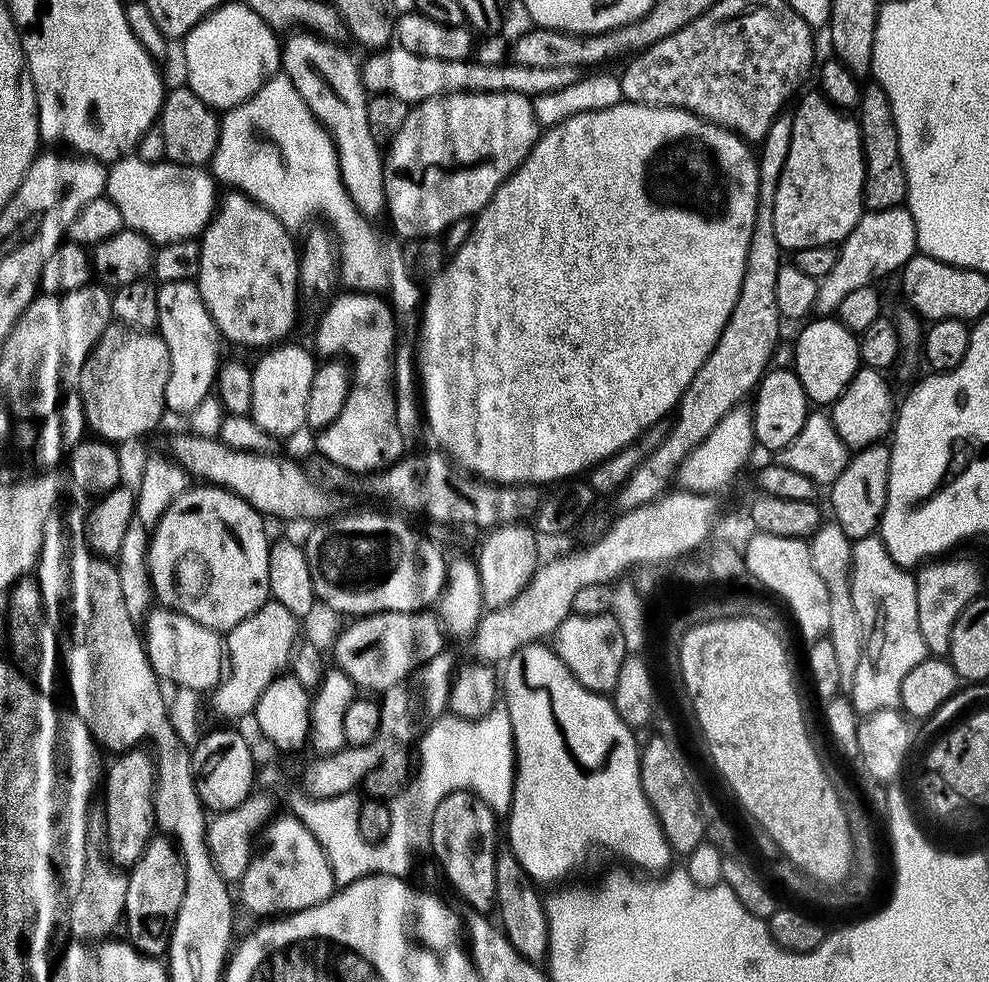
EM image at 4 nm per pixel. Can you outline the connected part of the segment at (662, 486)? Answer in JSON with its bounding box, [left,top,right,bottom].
[618,114,792,509]

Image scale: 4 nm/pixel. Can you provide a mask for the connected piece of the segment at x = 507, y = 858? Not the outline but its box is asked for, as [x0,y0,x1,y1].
[494,846,550,964]

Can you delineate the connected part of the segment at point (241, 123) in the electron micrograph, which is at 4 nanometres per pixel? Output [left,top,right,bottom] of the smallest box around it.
[210,76,423,311]

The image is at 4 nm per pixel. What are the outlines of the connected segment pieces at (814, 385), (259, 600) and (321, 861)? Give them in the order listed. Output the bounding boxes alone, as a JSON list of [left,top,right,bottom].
[[796,318,862,406],[148,482,270,634],[238,815,338,918]]

